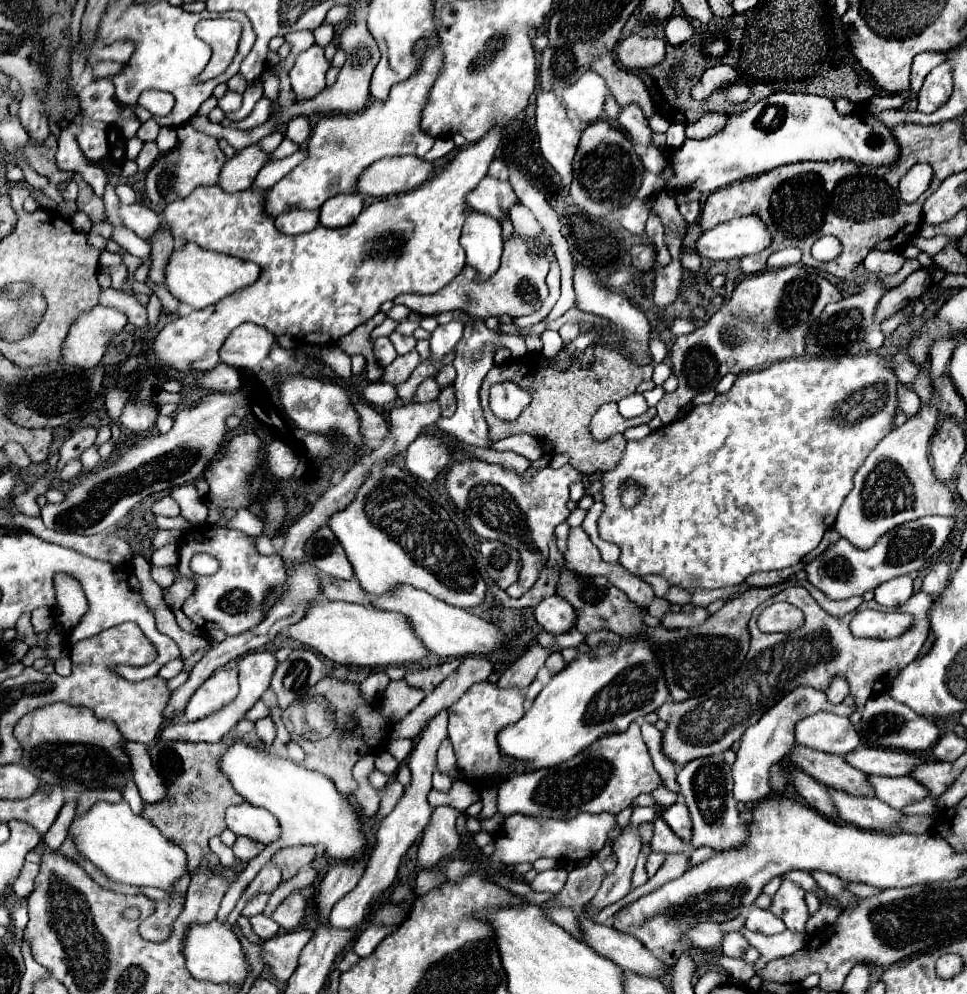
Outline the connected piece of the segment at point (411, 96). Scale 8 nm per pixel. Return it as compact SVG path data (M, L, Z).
M431 36L427 40L419 40L413 52L419 62L417 72L411 74L407 80L395 84L387 100L373 100L361 112L329 114L317 122L313 136L307 144L307 158L299 166L295 166L287 176L283 176L273 188L269 188L267 212L271 216L279 216L281 212L297 206L317 210L323 206L325 200L333 198L335 194L353 192L359 174L379 158L403 154L423 158L431 150L435 138L427 136L421 130L419 122L429 92L437 80L437 74L441 74L443 70L443 50L437 38Z

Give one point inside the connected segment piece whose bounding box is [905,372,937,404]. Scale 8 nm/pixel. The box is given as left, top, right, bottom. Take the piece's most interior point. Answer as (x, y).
(921, 385)

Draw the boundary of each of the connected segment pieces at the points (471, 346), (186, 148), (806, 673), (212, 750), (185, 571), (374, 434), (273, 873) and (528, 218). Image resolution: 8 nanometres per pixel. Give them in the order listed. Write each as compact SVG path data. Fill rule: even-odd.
M473 320L465 326L463 338L455 346L455 360L453 360L453 366L457 370L457 378L455 378L455 384L453 384L455 398L457 398L457 410L449 420L437 420L435 422L435 428L441 434L451 436L453 440L459 440L459 442L465 442L465 444L491 448L491 440L489 440L489 434L487 434L487 422L485 422L481 406L479 406L479 388L481 388L483 376L493 366L493 356L499 348L511 350L513 358L521 358L521 356L527 354L527 346L525 346L525 340L521 336L497 334L497 332L489 330L483 320Z
M191 124L179 126L177 128L177 138L179 138L179 144L171 152L161 154L153 162L153 166L147 170L145 192L147 192L149 200L157 206L165 206L169 202L183 200L197 186L215 186L219 182L221 168L227 162L227 156L217 146L217 140L203 134L203 132L197 132Z
M799 586L779 592L777 596L769 598L759 608L755 608L753 618L749 622L751 648L737 674L733 674L727 682L723 682L715 690L709 690L699 698L689 698L685 702L665 702L657 710L661 720L667 722L661 742L663 754L677 766L685 766L689 760L701 756L723 754L727 748L731 748L735 740L741 738L741 734L751 724L755 724L771 706L775 706L775 702L785 698L785 694L789 694L799 686L811 686L819 692L827 692L831 680L837 676L849 682L849 694L853 696L855 706L863 708L865 702L871 698L871 694L875 696L885 692L891 686L891 680L919 656L919 650L927 640L927 630L929 630L927 610L931 604L933 604L931 594L927 592L913 594L903 606L897 606L895 610L913 614L915 626L899 638L879 640L879 638L855 638L849 632L849 622L855 616L855 612L845 614L843 618L835 618L827 614L805 588ZM775 602L789 602L801 608L805 614L805 624L791 634L761 632L757 628L757 618L769 604Z
M155 738L155 742L149 744L153 766L167 784L167 798L157 804L145 804L141 816L149 820L153 826L157 826L169 842L179 844L179 848L187 854L189 872L195 872L201 866L201 862L207 858L207 854L211 854L207 846L209 838L225 830L225 808L243 802L243 798L235 790L231 790L229 780L217 768L217 758L229 744L231 742L225 744L163 742L161 738Z
M201 526L187 534L181 542L179 550L179 572L185 578L195 582L193 594L183 602L181 610L199 626L199 628L221 628L227 636L237 636L253 626L257 626L265 614L261 612L261 602L267 596L269 588L283 584L287 580L283 562L277 554L261 556L255 550L255 542L251 536L243 534L241 530L231 528L209 528ZM205 552L219 560L219 572L213 576L193 576L189 570L189 562L195 554Z
M361 402L353 406L355 406L355 412L359 414L361 434L365 440L381 440L387 436L387 420L377 408L369 404L361 404Z
M269 862L265 868L259 870L259 874L255 876L255 880L247 886L245 894L239 898L237 906L235 906L233 912L227 916L227 924L233 926L233 924L237 922L237 918L241 916L241 910L245 908L245 904L247 904L255 894L259 894L259 892L273 892L273 890L279 886L279 882L281 882L281 870L279 870L273 862Z
M515 202L515 206L511 206L509 210L511 222L515 226L515 232L527 238L535 238L543 232L543 228L539 226L539 222L535 220L535 216L531 214L531 210L527 210L521 202Z

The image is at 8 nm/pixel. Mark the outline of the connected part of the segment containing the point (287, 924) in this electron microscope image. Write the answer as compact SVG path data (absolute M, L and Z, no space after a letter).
M299 892L287 896L283 900L283 904L273 912L271 918L283 930L295 930L295 928L299 928L303 924L303 918L305 918L305 898Z

